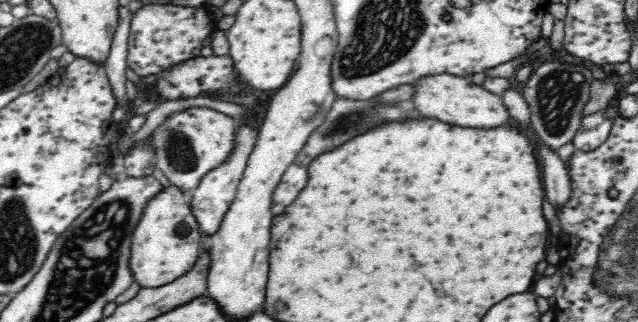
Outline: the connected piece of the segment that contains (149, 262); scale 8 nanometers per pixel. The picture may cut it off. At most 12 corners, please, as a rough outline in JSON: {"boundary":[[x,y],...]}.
{"boundary":[[188,196],[146,205],[129,269],[141,289],[188,273],[202,249]]}

